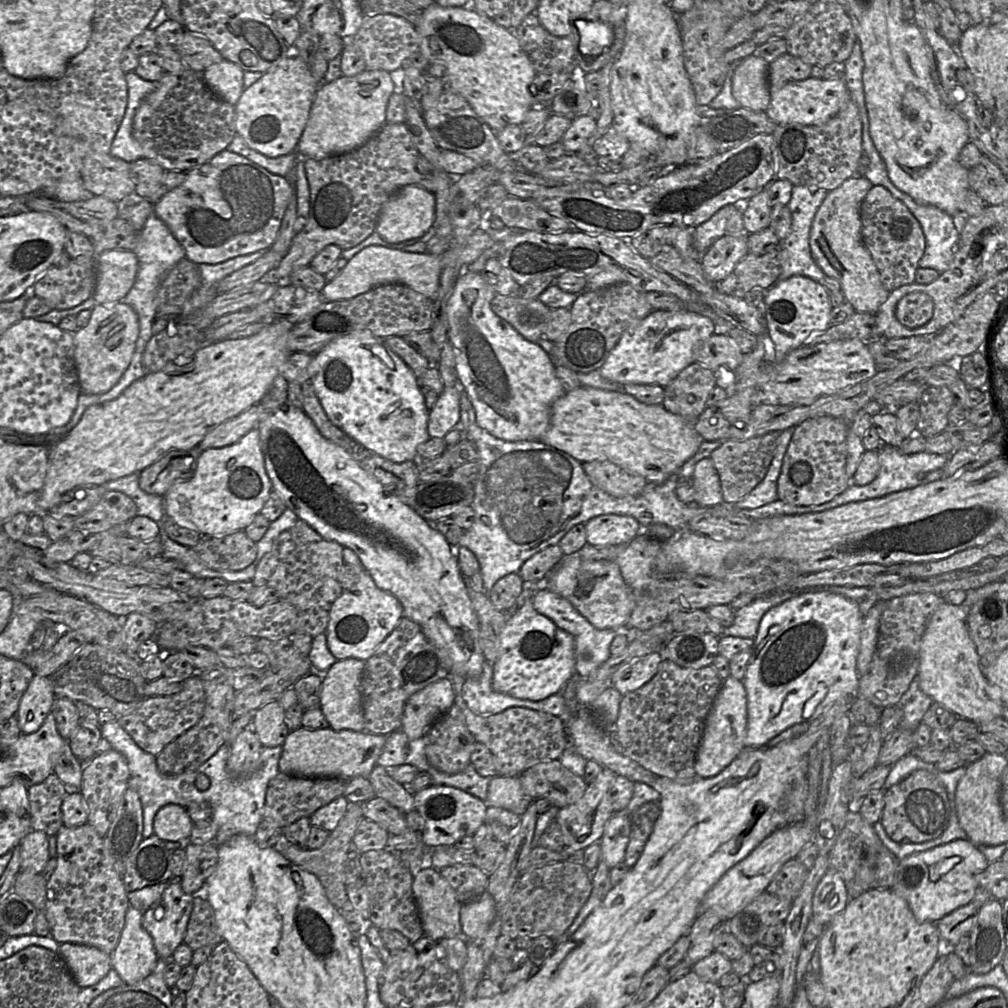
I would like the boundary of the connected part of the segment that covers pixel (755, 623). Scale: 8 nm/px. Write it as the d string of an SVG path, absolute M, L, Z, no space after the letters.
M779 591L769 595L760 595L750 604L735 611L731 626L724 629L722 635L754 639L764 614L803 591Z

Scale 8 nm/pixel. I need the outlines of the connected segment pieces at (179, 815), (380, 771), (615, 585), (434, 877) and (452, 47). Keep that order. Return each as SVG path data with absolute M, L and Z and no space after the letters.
M178 804L163 806L154 818L154 835L163 841L177 842L190 837L194 823L186 808Z
M376 765L368 780L374 788L376 797L384 799L404 814L416 811L414 794L392 779L383 766Z
M578 553L563 555L542 587L567 599L596 629L624 628L635 606L632 590L613 561L587 560Z
M433 867L422 869L414 877L412 891L425 937L434 941L444 938L465 938L460 922L462 904L457 899L450 884L441 876L439 870Z
M437 3L422 11L420 22L415 28L420 37L419 51L428 63L440 63L445 67L446 86L462 96L495 133L509 124L521 125L535 100L536 88L533 82L536 71L513 29L495 24L493 19L477 12L470 5L442 7Z

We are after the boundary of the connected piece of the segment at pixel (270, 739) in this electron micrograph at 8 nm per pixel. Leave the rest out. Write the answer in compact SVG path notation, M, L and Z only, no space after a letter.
M279 700L272 701L256 711L251 729L264 747L283 746L292 732L287 720L286 710Z

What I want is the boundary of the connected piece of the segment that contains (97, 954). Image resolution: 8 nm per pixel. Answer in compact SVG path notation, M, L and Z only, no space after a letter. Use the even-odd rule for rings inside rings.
M62 943L58 953L80 988L97 984L112 969L111 955L92 946Z

